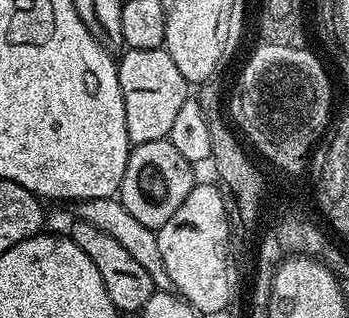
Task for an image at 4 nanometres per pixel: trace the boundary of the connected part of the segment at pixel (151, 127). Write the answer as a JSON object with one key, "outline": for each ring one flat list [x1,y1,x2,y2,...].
{"outline":[[166,47,153,50,132,48,118,57,121,94,125,102,125,126,132,145,166,140,173,130,173,121,181,111,181,105,189,99,187,79,177,70,177,62]]}

